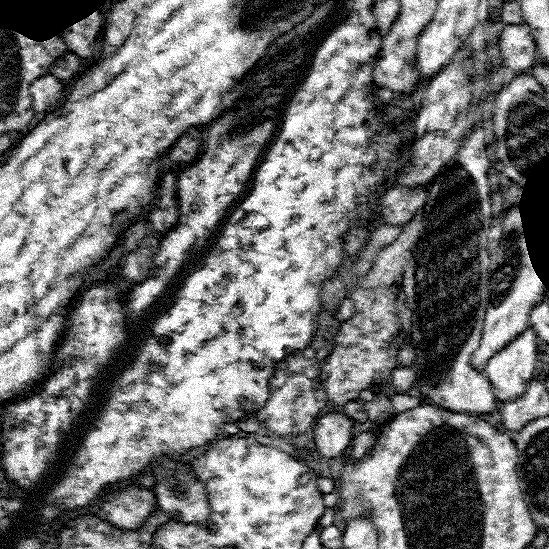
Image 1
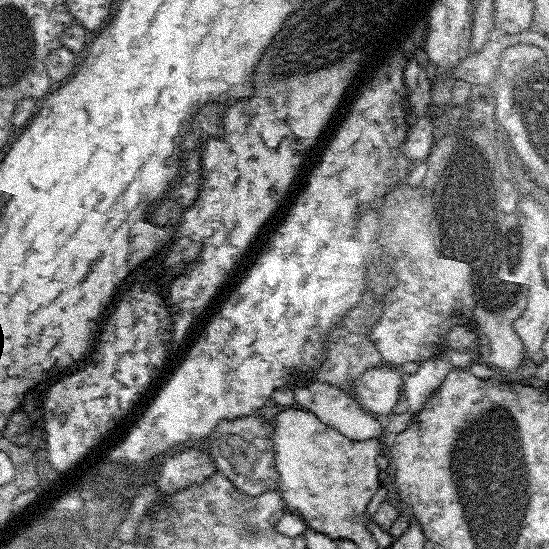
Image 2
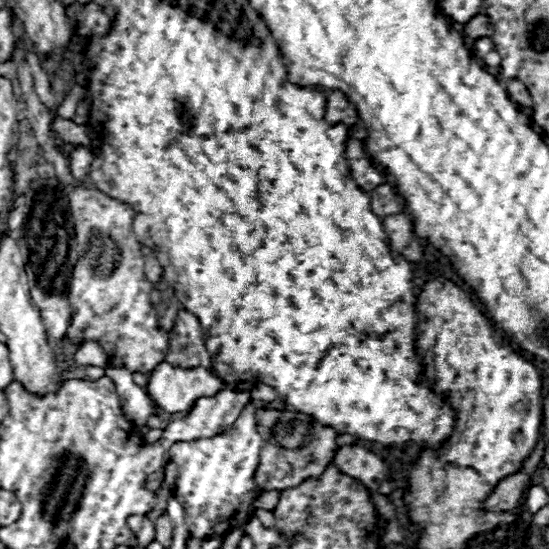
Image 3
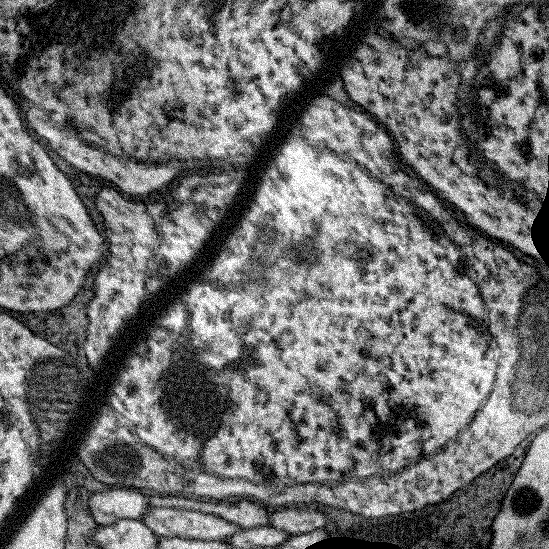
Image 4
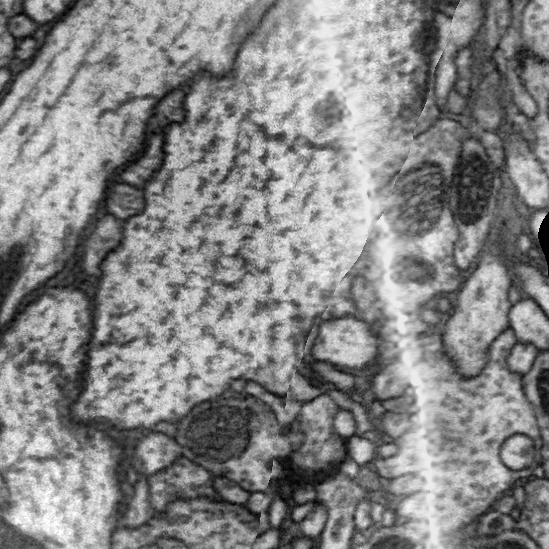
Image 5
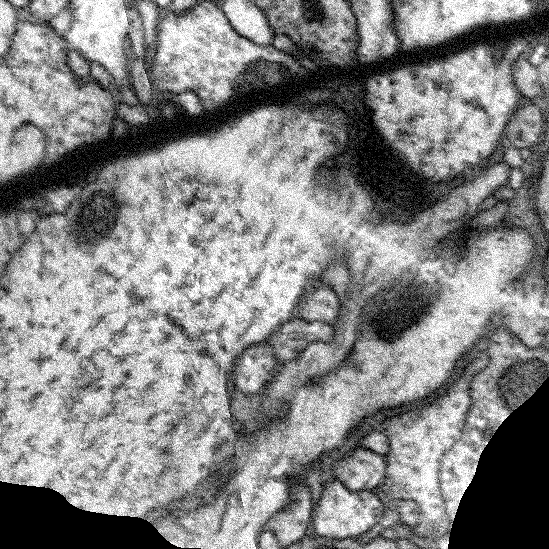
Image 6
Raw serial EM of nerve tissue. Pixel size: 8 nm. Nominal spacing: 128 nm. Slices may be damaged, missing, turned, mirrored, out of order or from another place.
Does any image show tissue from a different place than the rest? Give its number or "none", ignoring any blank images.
4

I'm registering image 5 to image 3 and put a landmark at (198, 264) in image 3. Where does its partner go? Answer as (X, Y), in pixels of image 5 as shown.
(314, 265)

